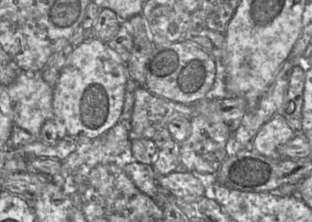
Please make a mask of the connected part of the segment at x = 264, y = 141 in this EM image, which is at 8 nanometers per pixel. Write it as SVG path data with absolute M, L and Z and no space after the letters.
M277 113L259 129L251 147L263 156L279 158L277 148L291 140L295 134L284 116Z

